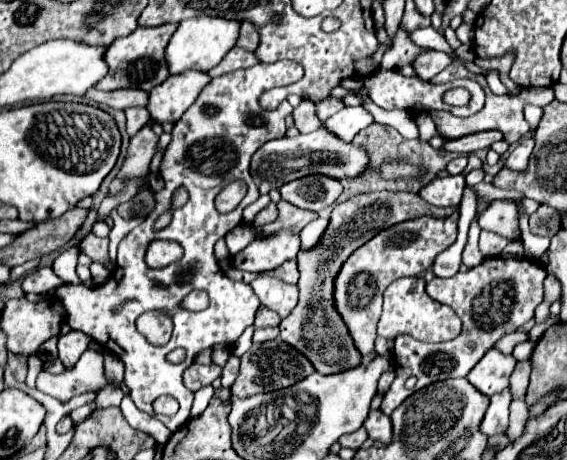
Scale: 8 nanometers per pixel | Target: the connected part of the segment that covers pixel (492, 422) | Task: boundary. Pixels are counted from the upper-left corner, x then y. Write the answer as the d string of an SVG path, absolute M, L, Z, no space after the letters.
M503 389L501 393L491 397L491 405L485 413L485 419L481 423L481 431L485 435L497 435L497 433L505 433L509 427L509 405L513 401L511 389Z

